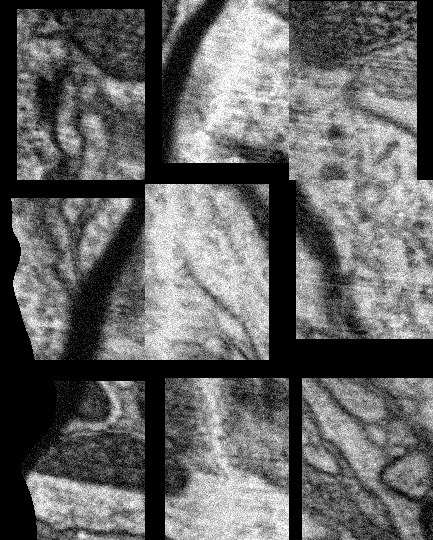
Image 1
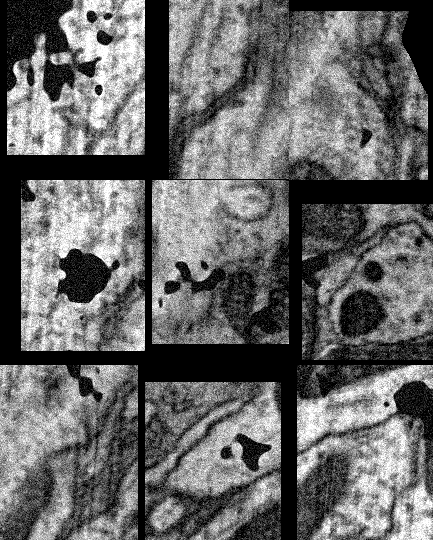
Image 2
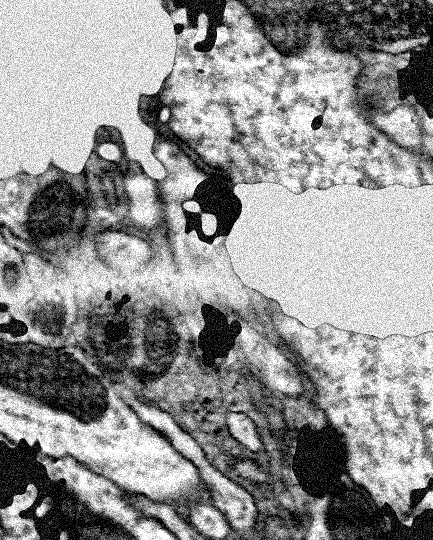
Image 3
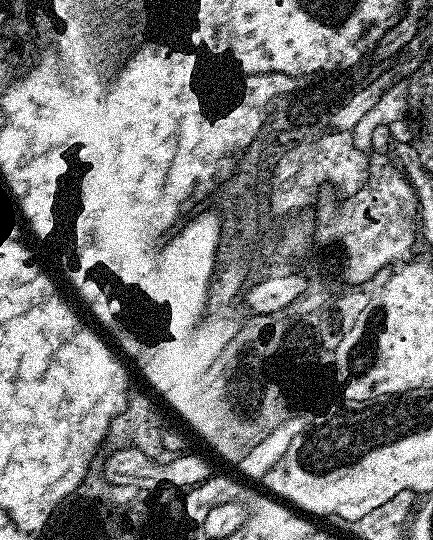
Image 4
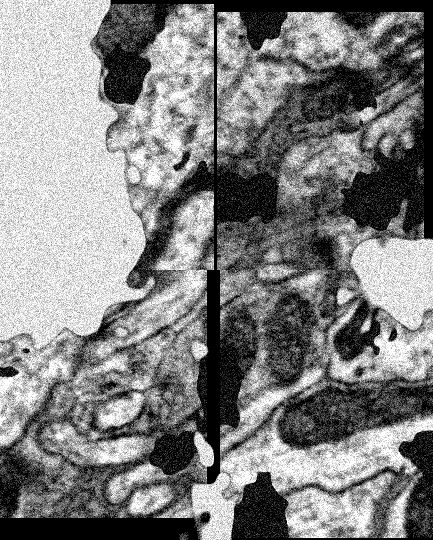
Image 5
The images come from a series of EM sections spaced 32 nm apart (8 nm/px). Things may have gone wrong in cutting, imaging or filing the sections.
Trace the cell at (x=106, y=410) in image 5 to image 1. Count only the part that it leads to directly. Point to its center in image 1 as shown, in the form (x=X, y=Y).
(x=320, y=459)

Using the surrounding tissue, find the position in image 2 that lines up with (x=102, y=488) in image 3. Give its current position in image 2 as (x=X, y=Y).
(x=275, y=482)

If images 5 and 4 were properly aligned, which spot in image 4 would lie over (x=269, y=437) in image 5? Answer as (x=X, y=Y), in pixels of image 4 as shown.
(x=288, y=470)

